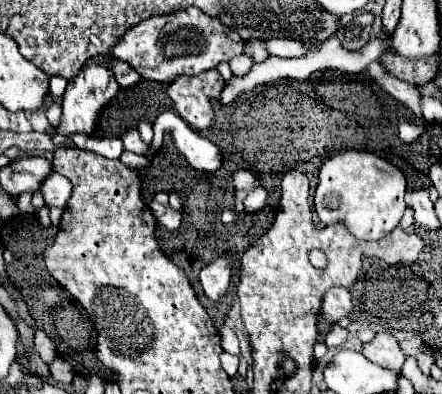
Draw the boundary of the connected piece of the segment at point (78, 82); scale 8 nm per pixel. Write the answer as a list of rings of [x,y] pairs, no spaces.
[[[98,62],[98,64],[84,64],[82,70],[78,72],[76,78],[72,78],[66,86],[66,92],[64,92],[64,102],[62,102],[62,124],[56,128],[58,134],[62,136],[68,136],[68,134],[74,134],[74,132],[80,132],[80,134],[90,134],[94,132],[96,128],[96,120],[98,120],[98,112],[100,108],[116,96],[116,92],[120,90],[116,78],[114,78],[114,72],[112,72],[112,66],[110,62]]]

